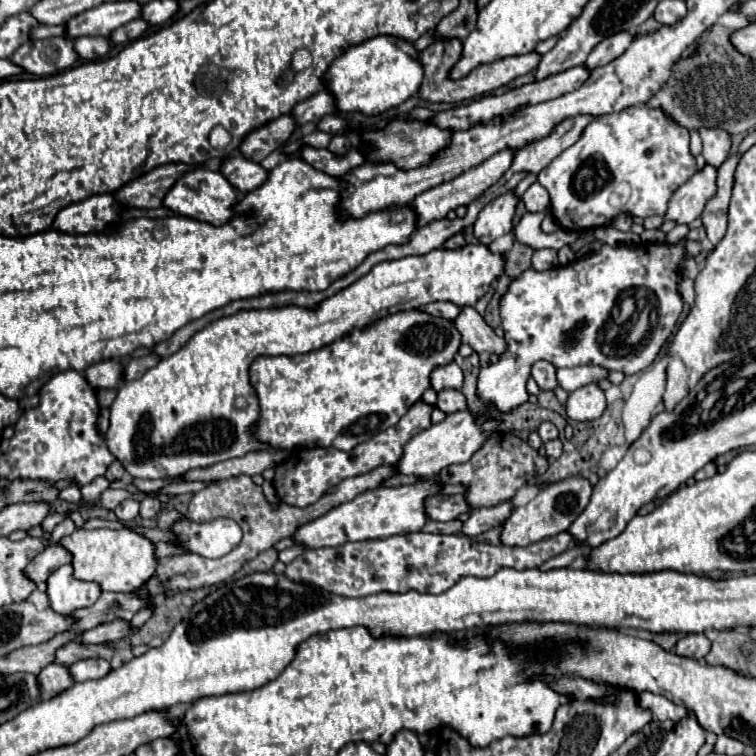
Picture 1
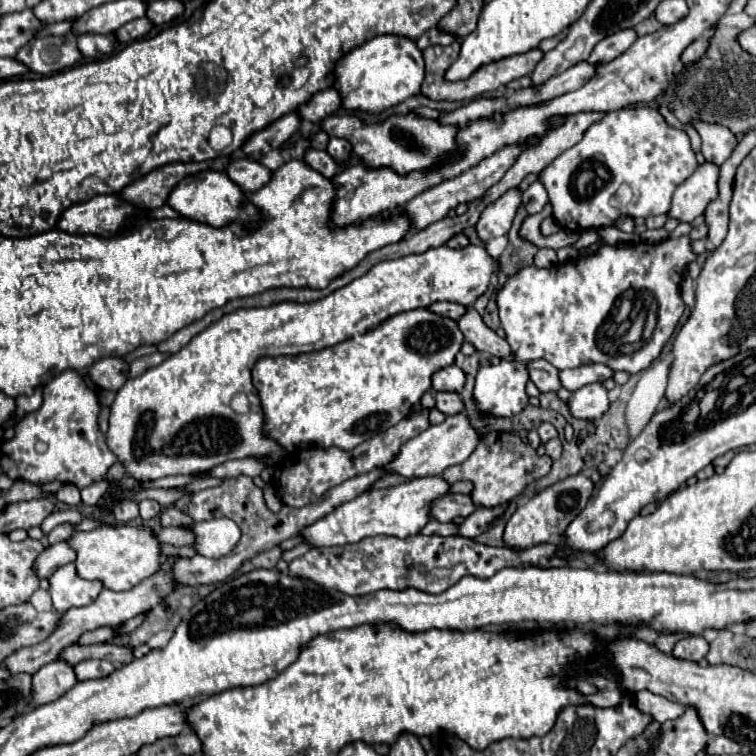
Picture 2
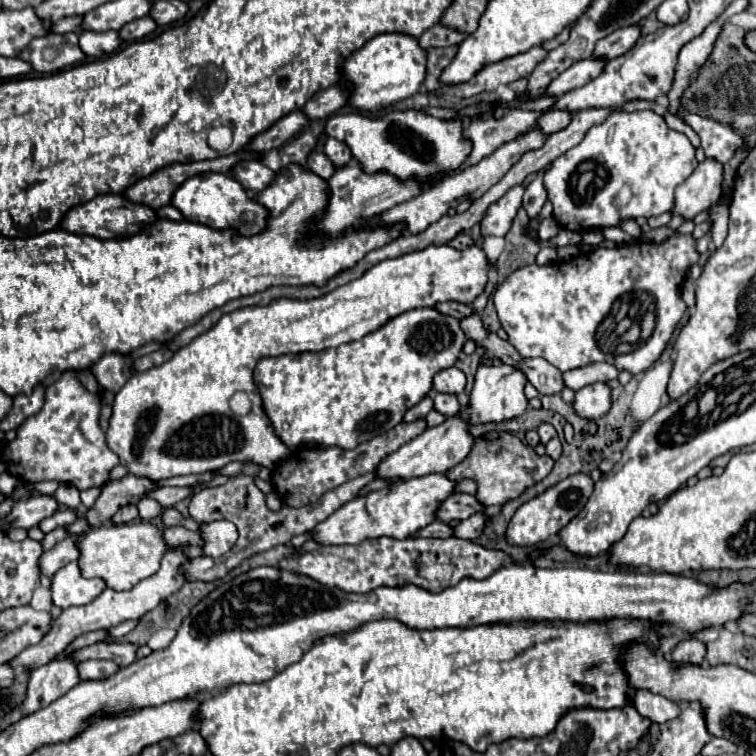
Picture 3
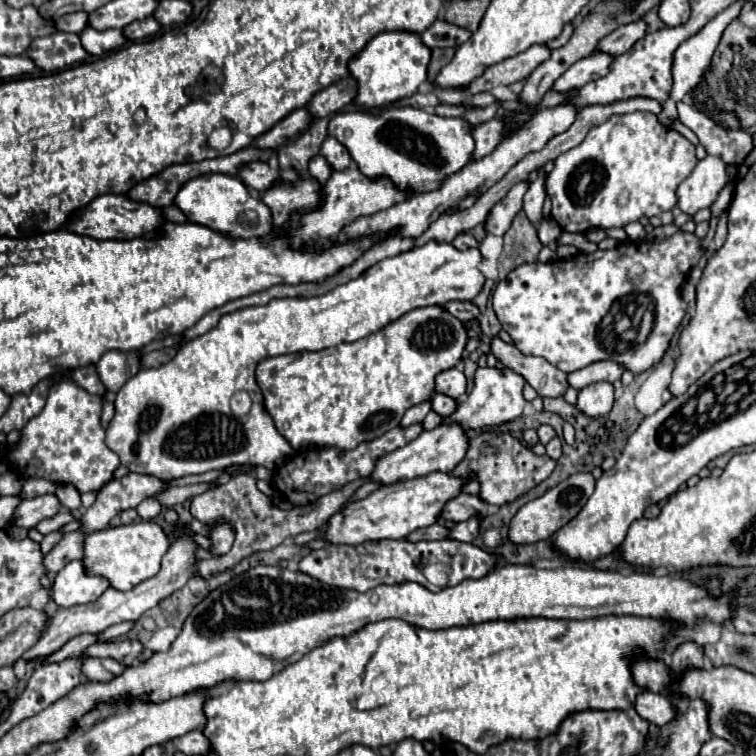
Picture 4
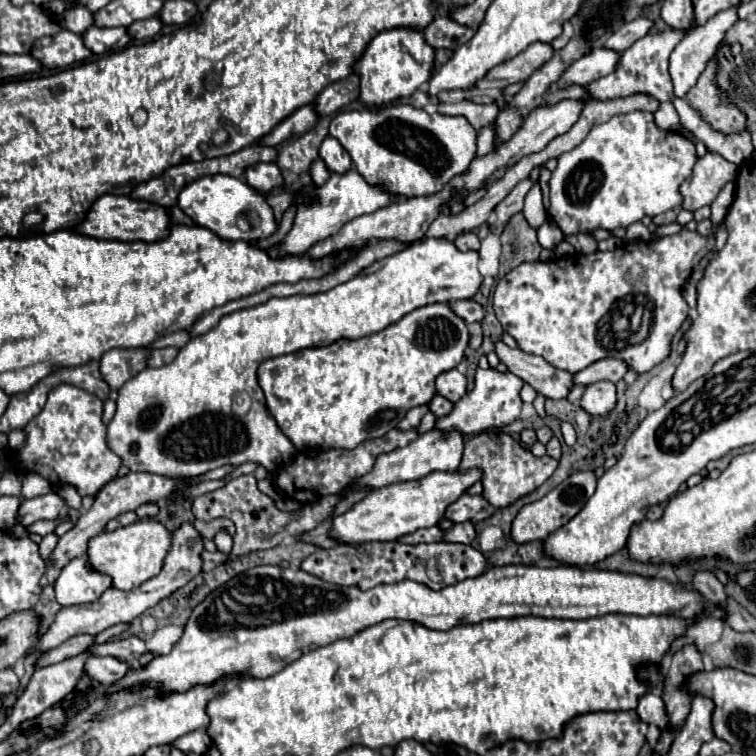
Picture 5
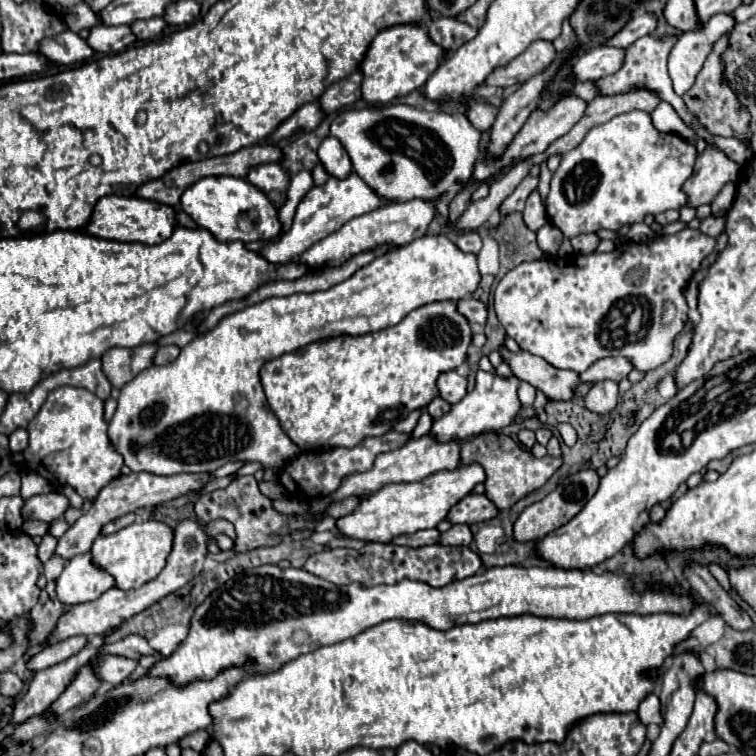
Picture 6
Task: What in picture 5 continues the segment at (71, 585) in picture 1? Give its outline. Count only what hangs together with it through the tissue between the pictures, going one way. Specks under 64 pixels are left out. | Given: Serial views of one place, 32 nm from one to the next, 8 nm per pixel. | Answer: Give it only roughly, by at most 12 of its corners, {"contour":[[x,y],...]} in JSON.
{"contour":[[88,556],[68,562],[54,582],[62,606],[94,602],[112,578]]}

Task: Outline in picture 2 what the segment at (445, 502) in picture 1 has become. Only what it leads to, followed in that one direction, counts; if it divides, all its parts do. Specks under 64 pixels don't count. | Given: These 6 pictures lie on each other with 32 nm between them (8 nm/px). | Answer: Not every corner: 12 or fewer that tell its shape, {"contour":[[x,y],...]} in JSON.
{"contour":[[446,494],[432,504],[432,518],[454,522],[478,506],[470,494]]}

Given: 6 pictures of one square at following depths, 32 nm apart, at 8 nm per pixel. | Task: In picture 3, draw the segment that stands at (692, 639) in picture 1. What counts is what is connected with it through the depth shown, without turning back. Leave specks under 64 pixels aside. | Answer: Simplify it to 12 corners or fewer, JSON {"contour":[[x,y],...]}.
{"contour":[[684,640],[672,652],[672,664],[700,666],[706,646],[700,640]]}

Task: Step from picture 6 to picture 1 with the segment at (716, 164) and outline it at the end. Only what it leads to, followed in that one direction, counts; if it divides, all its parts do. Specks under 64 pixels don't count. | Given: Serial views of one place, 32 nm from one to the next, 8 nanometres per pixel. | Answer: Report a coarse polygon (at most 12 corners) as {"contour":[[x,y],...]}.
{"contour":[[706,164],[672,194],[664,218],[690,224],[716,196]]}

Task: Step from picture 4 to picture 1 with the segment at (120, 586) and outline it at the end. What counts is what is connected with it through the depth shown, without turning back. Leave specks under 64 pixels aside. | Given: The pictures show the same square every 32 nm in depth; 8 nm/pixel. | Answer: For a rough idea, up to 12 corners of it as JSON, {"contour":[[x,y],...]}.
{"contour":[[74,530],[60,544],[78,580],[130,592],[158,566],[144,534]]}

